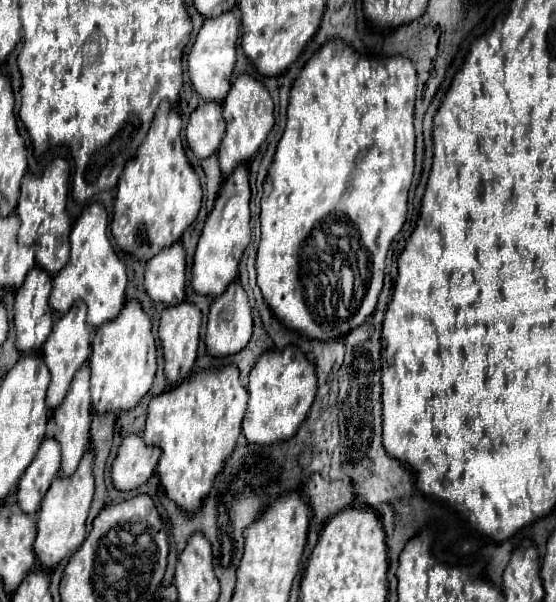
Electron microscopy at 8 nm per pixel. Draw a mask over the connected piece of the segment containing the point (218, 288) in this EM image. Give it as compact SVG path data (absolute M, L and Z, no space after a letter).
M240 163L226 179L216 197L214 209L210 211L192 265L192 287L204 295L222 295L230 281L238 275L240 257L250 241L250 185L248 185L248 167Z

